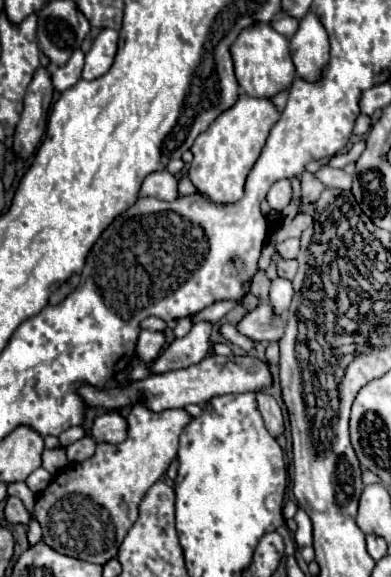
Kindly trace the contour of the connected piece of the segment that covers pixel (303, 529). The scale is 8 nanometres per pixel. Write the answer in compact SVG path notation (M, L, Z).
M298 509L296 513L296 523L298 523L298 531L294 533L294 539L296 539L296 545L298 549L302 551L306 545L312 543L312 521L310 517L304 513L304 509Z

